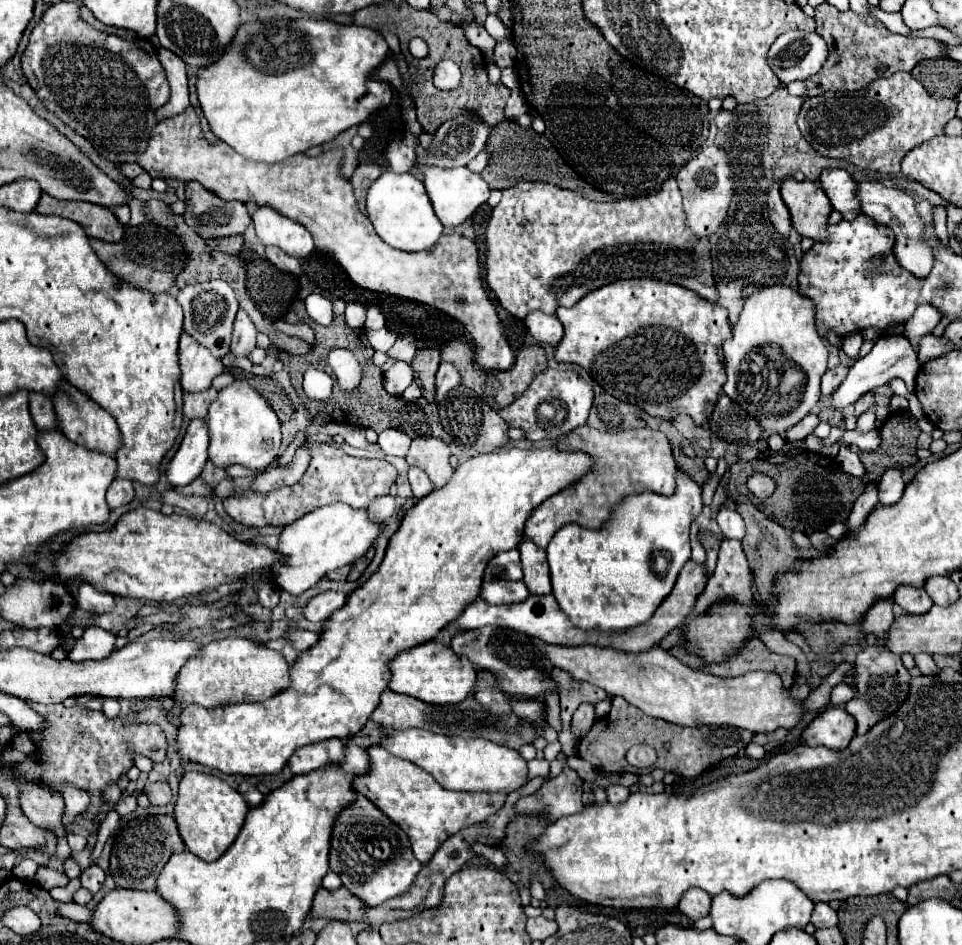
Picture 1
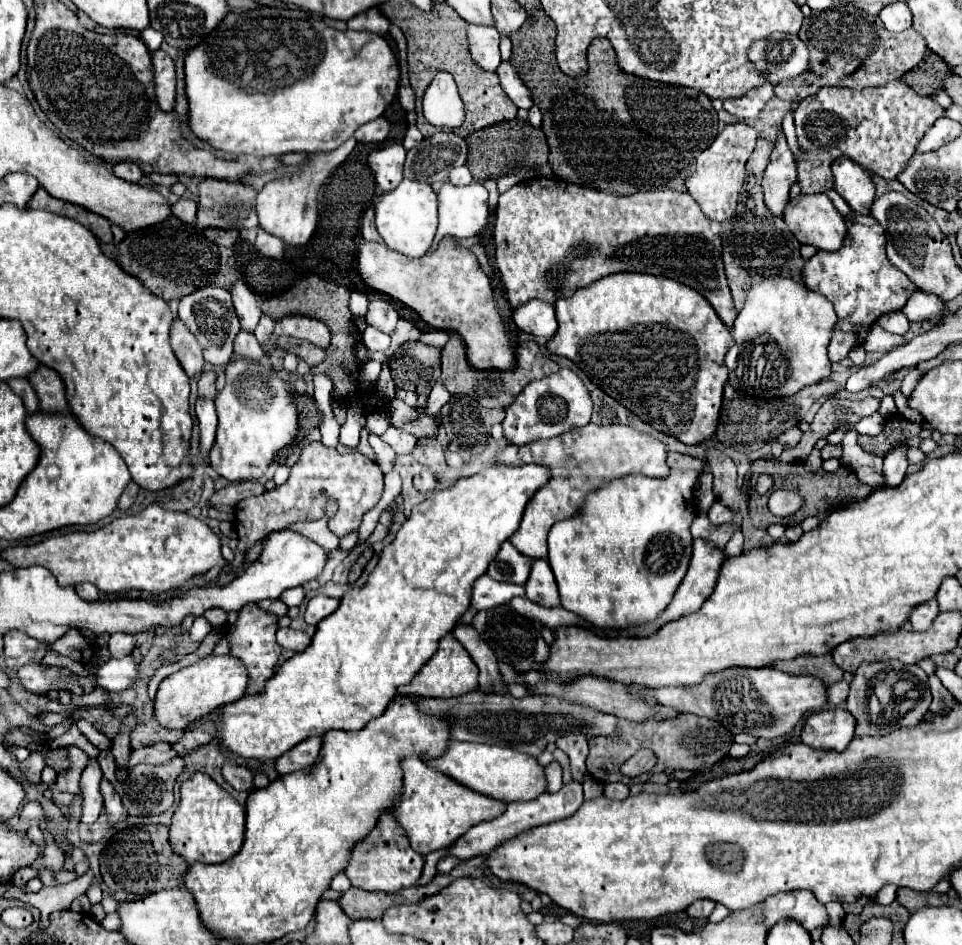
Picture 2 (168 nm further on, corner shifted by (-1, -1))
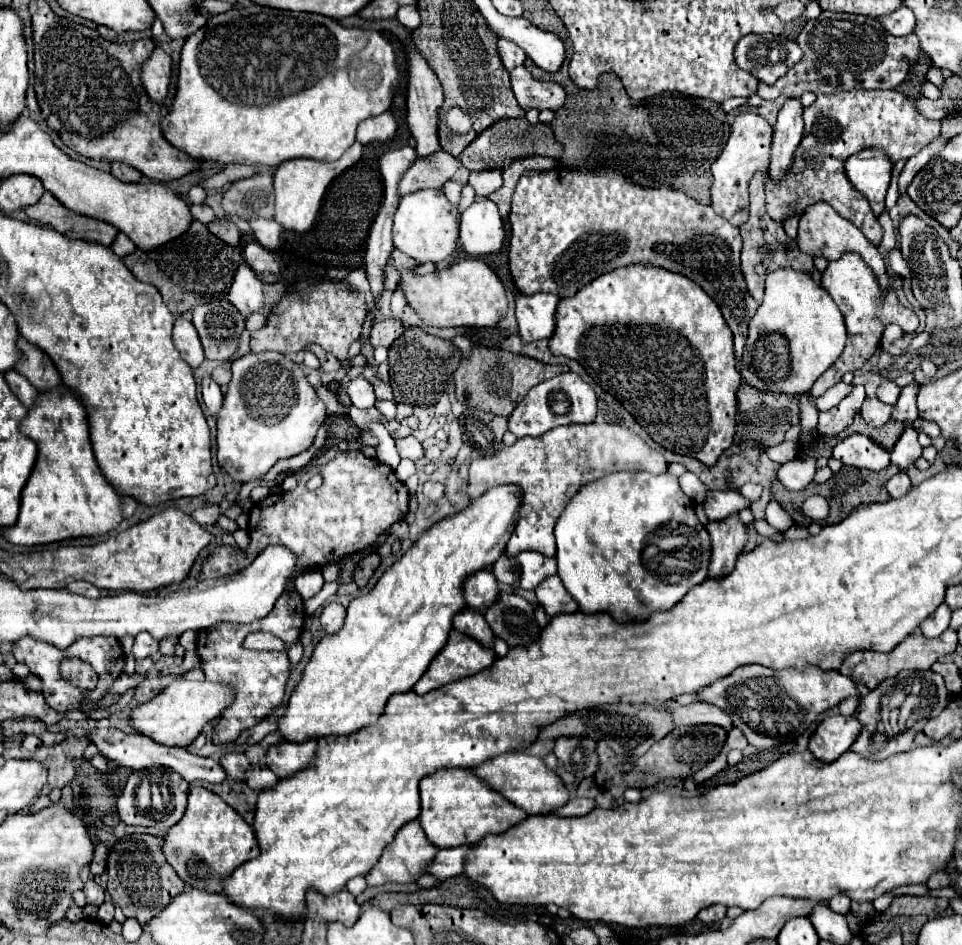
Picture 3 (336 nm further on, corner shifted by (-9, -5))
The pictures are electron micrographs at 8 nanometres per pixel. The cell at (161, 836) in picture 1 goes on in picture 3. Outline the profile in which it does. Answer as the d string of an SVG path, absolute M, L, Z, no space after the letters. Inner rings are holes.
M131 834L121 838L111 850L107 860L107 890L113 898L113 904L119 906L125 918L135 918L139 924L147 924L161 908L165 908L175 896L185 888L175 870L167 864L165 854L161 852L161 838L147 834Z

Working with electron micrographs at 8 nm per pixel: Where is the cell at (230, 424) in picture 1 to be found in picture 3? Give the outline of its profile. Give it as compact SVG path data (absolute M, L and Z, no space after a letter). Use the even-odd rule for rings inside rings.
M249 352L233 362L233 378L217 416L219 466L241 484L261 480L277 460L307 450L325 418L325 404L299 364L279 352Z

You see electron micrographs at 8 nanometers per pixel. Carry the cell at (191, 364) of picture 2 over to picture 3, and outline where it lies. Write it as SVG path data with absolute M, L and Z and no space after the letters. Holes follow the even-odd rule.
M183 316L175 318L175 324L173 324L173 342L175 342L175 348L179 350L179 354L183 356L183 360L191 368L197 368L205 360L201 340L199 340L197 330L195 330L191 320L185 320Z

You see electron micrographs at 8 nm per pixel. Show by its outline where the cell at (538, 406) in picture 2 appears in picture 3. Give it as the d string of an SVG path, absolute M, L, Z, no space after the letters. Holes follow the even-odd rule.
M575 372L559 374L547 382L541 382L529 390L529 394L519 402L519 406L509 416L509 432L517 438L541 436L557 426L565 424L589 424L597 414L597 396L593 388L583 382Z

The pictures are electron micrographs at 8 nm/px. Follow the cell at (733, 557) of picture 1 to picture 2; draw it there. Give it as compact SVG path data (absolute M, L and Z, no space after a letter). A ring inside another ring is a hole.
M741 528L735 530L735 534L727 542L727 546L723 548L723 554L725 554L725 558L735 558L735 556L743 554L743 532L741 532Z

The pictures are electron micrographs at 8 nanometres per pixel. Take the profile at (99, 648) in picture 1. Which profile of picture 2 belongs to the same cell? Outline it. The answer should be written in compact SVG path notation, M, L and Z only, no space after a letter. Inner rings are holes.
M115 632L109 638L109 652L113 658L121 658L127 656L131 650L135 648L135 640L131 634L123 634L123 632Z

